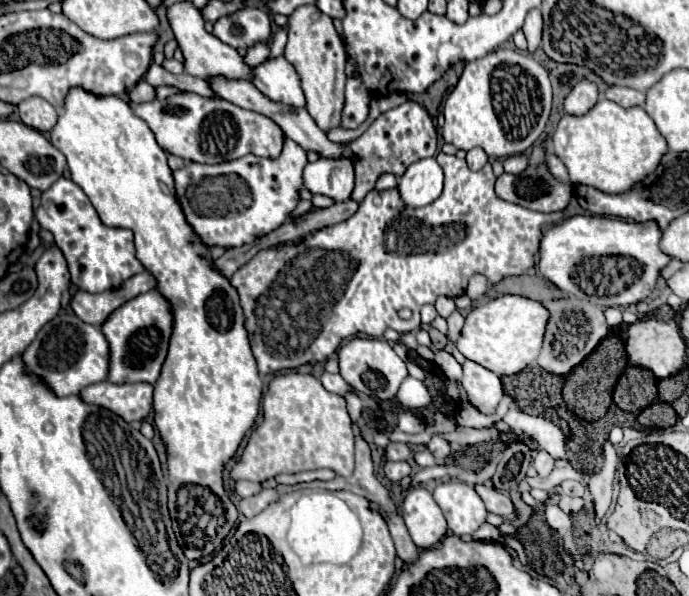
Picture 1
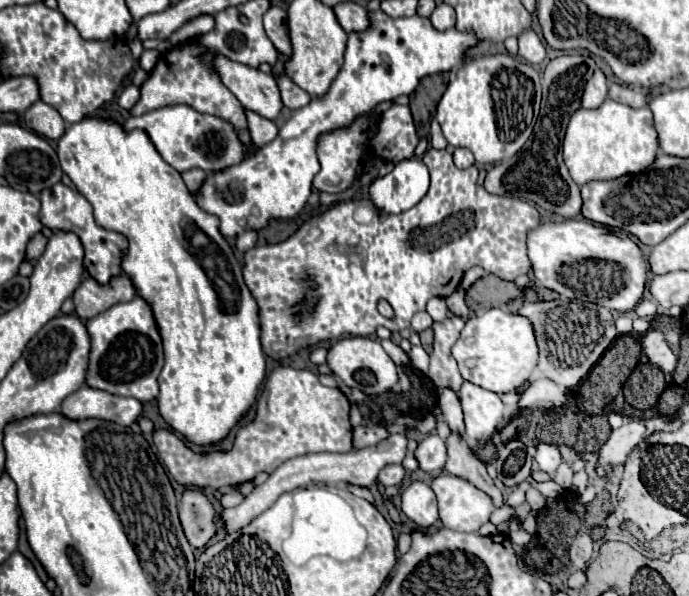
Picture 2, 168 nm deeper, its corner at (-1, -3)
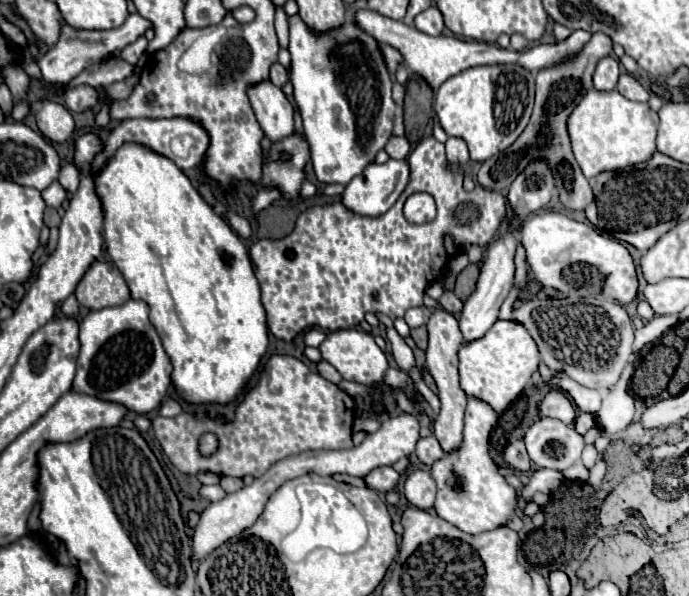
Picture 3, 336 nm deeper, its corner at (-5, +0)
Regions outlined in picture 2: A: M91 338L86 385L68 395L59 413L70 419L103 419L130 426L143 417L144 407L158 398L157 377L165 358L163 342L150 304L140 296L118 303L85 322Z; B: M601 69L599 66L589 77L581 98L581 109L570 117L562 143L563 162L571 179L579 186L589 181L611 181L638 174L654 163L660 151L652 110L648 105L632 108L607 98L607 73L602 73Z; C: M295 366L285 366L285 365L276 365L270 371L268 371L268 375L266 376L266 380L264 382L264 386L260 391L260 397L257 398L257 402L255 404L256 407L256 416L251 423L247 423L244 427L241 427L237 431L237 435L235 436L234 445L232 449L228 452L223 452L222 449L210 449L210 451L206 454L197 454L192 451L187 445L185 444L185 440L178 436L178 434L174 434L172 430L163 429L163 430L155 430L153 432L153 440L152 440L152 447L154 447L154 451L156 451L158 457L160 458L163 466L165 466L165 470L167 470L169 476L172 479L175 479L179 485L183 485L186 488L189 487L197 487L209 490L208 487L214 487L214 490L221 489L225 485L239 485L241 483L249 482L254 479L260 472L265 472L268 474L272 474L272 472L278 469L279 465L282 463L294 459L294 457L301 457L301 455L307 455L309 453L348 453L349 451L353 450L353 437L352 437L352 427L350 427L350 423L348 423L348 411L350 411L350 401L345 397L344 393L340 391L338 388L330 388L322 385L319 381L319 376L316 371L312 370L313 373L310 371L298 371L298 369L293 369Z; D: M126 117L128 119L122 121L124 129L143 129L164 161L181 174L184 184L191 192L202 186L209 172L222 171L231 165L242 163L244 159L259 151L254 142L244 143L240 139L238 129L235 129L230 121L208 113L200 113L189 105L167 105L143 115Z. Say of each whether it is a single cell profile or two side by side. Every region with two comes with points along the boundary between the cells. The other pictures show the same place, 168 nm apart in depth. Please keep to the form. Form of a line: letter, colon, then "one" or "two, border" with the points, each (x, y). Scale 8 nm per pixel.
A: two, border (86, 385), (100, 388), (113, 394), (134, 396), (144, 404)
B: two, border (607, 98), (595, 108), (581, 108)
C: one
D: two, border (207, 173), (201, 168), (192, 167), (181, 174)

